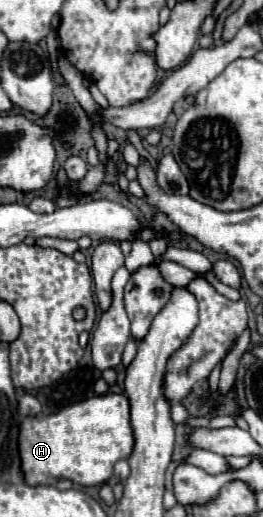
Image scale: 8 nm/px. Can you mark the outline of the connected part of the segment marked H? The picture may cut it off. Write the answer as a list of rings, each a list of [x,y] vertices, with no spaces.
[[[105,393],[47,417],[27,417],[19,429],[21,467],[29,485],[55,485],[59,479],[69,479],[83,487],[103,485],[113,475],[113,465],[131,455],[133,443],[125,393]]]

